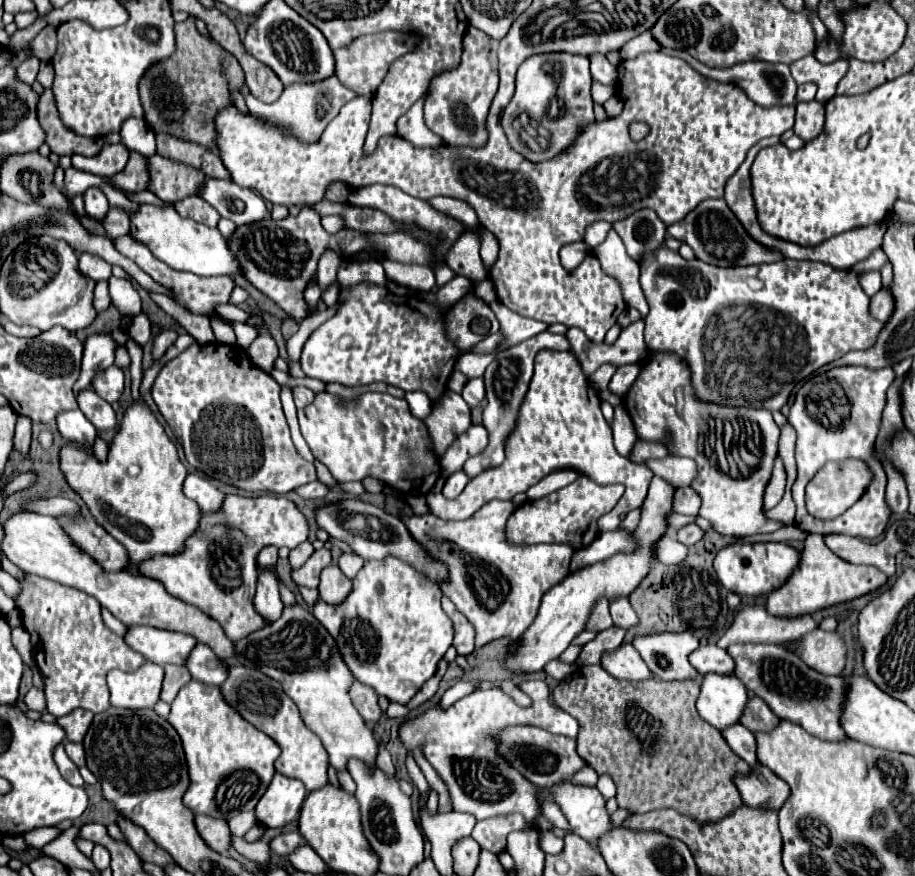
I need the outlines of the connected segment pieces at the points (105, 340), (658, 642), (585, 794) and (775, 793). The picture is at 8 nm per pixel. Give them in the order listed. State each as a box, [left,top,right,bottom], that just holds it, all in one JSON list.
[[75,334,117,396],[633,632,701,680],[551,782,615,848],[735,764,791,812]]

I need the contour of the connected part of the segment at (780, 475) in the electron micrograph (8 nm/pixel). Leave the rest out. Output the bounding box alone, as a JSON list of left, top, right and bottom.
[765,458,787,510]

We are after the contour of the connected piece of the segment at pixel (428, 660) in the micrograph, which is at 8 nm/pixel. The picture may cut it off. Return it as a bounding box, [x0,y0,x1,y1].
[313,556,453,704]

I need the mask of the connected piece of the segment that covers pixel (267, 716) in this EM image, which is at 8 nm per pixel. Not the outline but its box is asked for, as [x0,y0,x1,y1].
[221,666,329,792]

